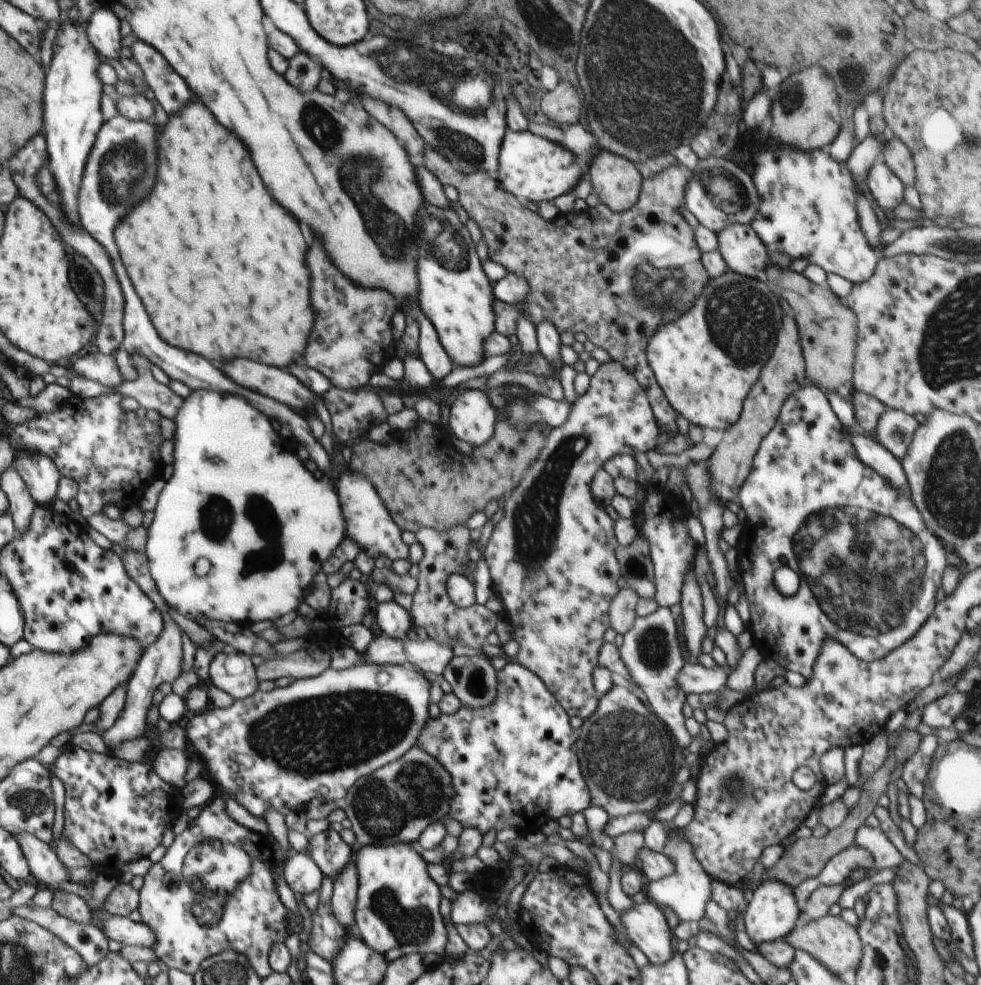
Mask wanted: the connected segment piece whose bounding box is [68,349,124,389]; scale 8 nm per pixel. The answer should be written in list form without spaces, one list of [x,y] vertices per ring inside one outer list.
[[[95,349],[75,359],[68,370],[72,375],[86,377],[109,389],[124,382],[120,371],[118,371],[115,355],[105,355]]]

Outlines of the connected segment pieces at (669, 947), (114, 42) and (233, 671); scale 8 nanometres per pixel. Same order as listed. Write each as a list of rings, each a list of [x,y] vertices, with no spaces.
[[[636,903],[631,910],[621,915],[621,921],[633,944],[648,957],[651,964],[656,966],[666,964],[674,956],[674,934],[670,933],[670,925],[664,917],[663,910],[656,903]]]
[[[100,7],[86,20],[87,37],[104,58],[119,58],[122,52],[120,19],[111,7]]]
[[[228,648],[211,661],[209,681],[235,700],[252,697],[260,685],[250,656]]]

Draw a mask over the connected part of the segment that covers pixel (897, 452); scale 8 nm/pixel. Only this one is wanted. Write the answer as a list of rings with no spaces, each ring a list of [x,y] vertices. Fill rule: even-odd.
[[[887,408],[877,425],[876,437],[886,450],[901,460],[906,456],[918,427],[919,423],[914,415]]]

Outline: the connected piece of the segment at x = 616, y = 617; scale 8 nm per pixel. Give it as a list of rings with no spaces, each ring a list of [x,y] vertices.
[[[626,586],[618,591],[610,603],[609,621],[611,628],[618,634],[626,634],[632,628],[637,619],[636,604],[638,604],[638,600],[639,596],[636,592]]]

